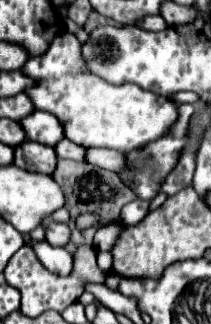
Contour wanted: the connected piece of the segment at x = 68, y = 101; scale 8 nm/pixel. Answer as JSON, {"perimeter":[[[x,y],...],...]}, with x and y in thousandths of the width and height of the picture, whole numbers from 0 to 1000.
{"perimeter":[[[351,105],[265,111],[218,167],[123,185],[104,222],[161,247],[161,265],[123,278],[161,333],[256,352],[303,395],[303,420],[398,457],[464,451],[559,469],[673,457],[777,420],[844,364],[834,321],[806,302],[682,284],[645,272],[645,259],[512,259],[493,241],[417,222],[389,173],[389,130]]]}

